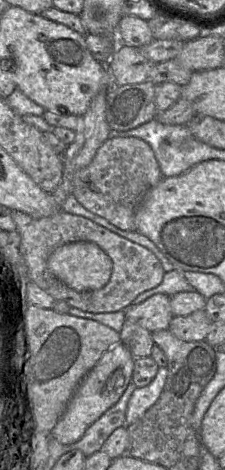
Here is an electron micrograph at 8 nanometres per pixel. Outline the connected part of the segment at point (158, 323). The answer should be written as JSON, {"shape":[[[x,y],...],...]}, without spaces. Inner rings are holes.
{"shape":[[[161,293],[149,297],[140,304],[131,304],[123,311],[125,320],[136,323],[150,332],[168,329],[173,318],[170,297]]]}

